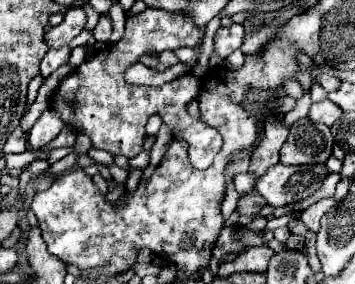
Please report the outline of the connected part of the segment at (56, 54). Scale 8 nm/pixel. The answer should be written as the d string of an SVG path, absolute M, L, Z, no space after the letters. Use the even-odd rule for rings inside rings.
M60 46L60 48L50 48L48 54L42 58L42 66L40 66L40 74L44 78L48 78L58 66L66 64L70 60L70 46Z

